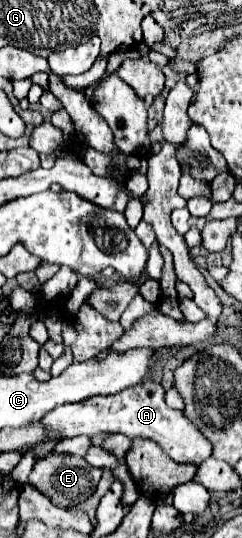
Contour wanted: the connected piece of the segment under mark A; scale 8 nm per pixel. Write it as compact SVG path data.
M145 380L143 384L137 384L137 388L127 388L125 392L113 394L113 396L91 396L89 400L75 402L75 404L63 404L61 408L55 408L41 420L41 426L49 430L59 430L63 438L87 434L97 436L101 432L123 432L125 436L141 436L155 440L167 456L171 456L179 464L201 464L211 456L211 444L201 432L183 416L181 410L171 410L163 400L165 390L161 384Z

